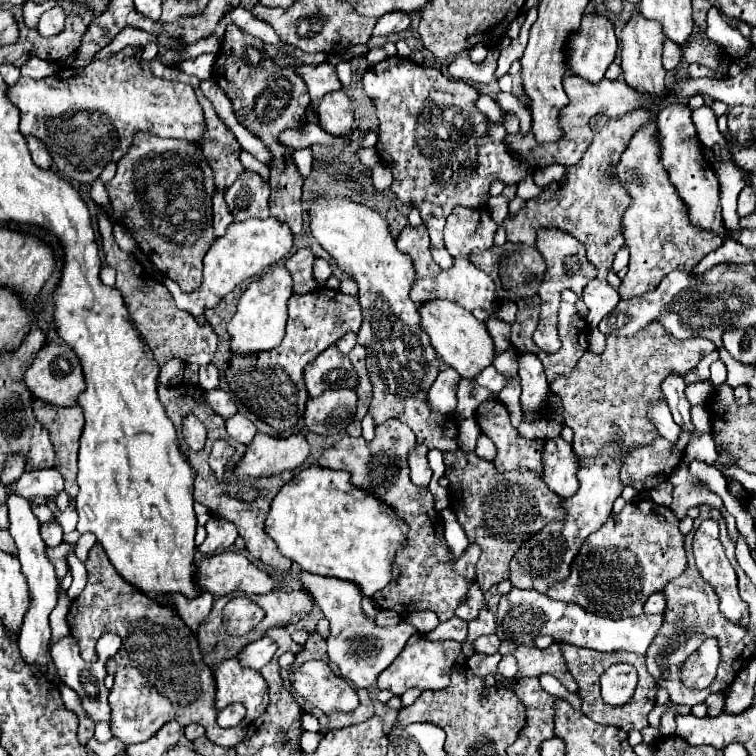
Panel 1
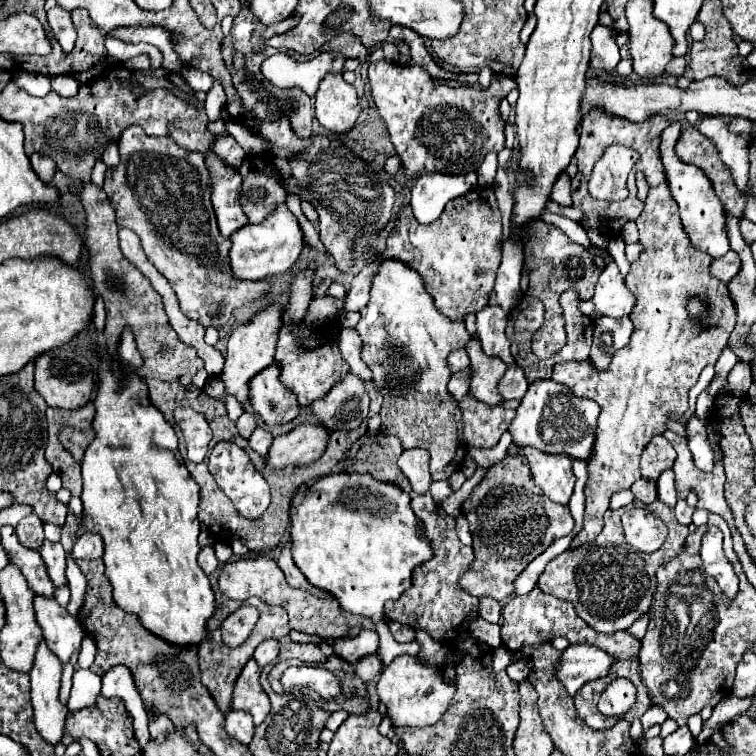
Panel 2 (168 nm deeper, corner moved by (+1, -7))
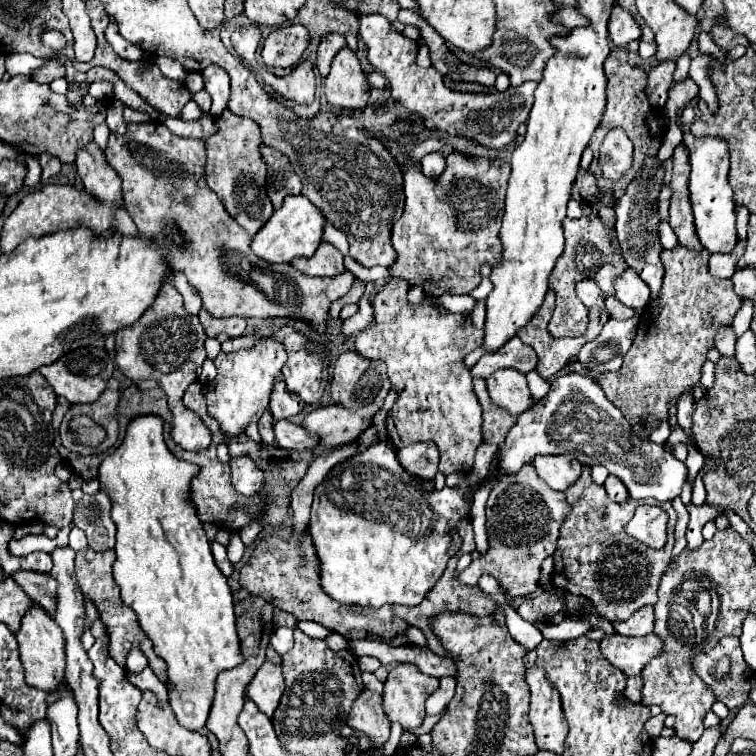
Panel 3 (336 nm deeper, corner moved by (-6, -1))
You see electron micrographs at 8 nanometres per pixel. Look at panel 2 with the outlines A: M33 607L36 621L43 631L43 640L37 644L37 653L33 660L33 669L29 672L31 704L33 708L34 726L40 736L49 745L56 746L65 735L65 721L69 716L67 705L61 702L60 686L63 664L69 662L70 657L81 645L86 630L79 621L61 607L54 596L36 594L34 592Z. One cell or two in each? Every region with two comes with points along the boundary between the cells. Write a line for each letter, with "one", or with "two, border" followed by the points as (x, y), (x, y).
A: two, border (44, 639), (47, 648), (63, 663)

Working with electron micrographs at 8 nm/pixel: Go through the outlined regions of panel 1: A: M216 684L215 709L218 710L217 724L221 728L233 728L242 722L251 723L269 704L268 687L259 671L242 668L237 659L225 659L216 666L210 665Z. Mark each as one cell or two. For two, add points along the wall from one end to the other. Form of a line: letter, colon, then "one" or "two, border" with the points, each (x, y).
A: two, border (218, 711), (229, 703), (239, 702), (245, 709), (246, 720)

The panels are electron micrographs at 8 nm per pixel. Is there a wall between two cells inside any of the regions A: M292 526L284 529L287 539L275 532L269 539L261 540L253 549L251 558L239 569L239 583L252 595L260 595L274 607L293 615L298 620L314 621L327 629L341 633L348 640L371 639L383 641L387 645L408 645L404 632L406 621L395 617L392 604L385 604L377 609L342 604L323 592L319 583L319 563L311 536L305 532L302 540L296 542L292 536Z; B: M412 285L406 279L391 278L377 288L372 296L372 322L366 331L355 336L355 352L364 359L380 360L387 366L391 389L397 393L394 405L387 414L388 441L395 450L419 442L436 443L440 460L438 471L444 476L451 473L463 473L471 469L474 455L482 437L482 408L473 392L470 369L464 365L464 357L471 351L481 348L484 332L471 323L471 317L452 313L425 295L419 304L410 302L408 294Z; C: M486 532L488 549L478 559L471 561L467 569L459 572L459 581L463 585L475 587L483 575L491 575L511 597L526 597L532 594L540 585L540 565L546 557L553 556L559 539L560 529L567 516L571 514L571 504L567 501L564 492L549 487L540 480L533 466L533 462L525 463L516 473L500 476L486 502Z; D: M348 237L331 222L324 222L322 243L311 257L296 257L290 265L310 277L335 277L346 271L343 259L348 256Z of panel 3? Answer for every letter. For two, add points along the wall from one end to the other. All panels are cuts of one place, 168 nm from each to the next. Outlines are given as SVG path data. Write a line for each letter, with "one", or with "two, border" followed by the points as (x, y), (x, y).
A: one
B: one
C: one
D: two, border (322, 240), (330, 242), (344, 255)

